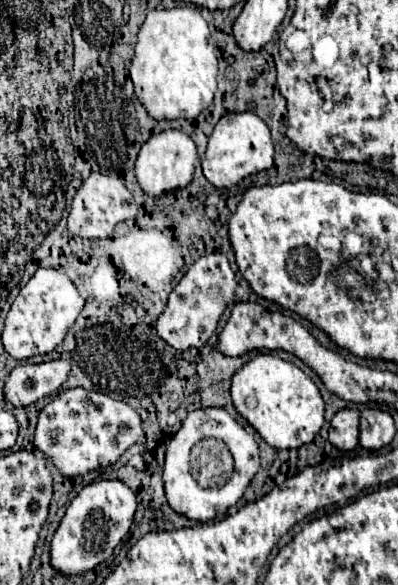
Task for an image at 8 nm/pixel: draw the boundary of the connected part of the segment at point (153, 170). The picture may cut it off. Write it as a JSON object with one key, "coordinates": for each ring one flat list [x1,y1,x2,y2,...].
{"coordinates":[[164,130,160,134,150,136,150,140,142,146,134,172,136,172,140,188,148,196,160,196,172,190,186,188,192,180,196,162,198,162,198,154,196,154,196,144,192,142,192,138,180,130]]}

